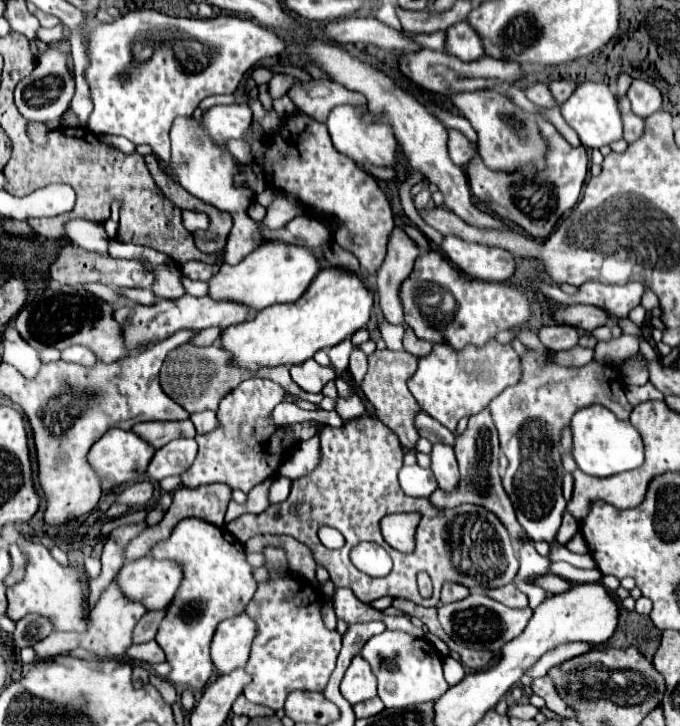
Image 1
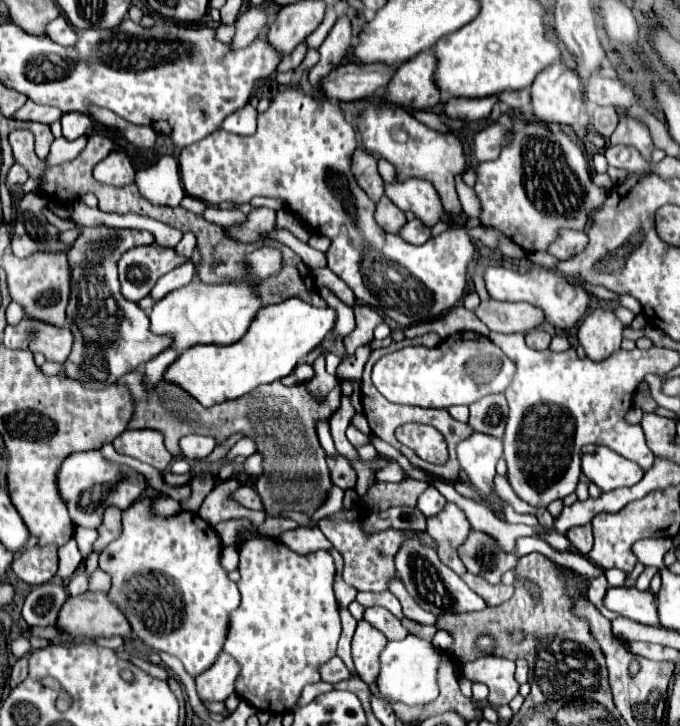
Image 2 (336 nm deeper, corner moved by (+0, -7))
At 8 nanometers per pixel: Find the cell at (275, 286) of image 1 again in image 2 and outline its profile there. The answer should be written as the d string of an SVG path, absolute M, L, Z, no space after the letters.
M265 245L247 255L245 259L247 271L241 279L233 279L217 285L209 285L193 279L189 285L167 293L161 301L155 303L153 311L149 313L151 331L155 331L157 335L171 335L173 337L171 347L177 351L187 351L193 345L209 345L209 343L231 345L239 341L247 333L259 309L263 307L263 299L259 291L261 283L279 275L281 265L283 265L281 251Z

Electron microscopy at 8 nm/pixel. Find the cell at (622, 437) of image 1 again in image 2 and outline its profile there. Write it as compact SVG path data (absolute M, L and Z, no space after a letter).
M597 447L595 453L581 457L581 469L589 481L601 491L613 491L619 487L633 487L641 481L643 469L629 459L623 459L609 447Z

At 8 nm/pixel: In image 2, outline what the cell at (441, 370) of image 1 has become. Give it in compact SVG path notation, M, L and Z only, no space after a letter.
M465 331L455 333L447 339L443 339L437 347L405 347L399 351L393 351L385 357L381 357L373 367L373 385L381 391L381 395L391 403L403 403L403 405L419 405L419 407L431 407L431 409L449 409L453 405L471 405L477 399L483 399L483 395L497 395L505 393L505 389L511 385L515 377L515 363L499 351L497 345L493 345L487 337Z

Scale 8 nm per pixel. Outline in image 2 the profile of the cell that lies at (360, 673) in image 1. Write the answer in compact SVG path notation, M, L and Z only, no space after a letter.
M365 621L357 623L355 635L353 635L353 661L355 661L355 669L361 677L361 681L365 681L367 685L371 685L379 673L379 651L383 651L387 639L381 631L375 631L375 627L371 627Z

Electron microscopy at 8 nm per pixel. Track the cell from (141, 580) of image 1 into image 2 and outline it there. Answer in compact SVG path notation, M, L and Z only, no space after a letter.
M87 591L69 597L59 613L59 627L83 637L131 637L131 625L105 591Z

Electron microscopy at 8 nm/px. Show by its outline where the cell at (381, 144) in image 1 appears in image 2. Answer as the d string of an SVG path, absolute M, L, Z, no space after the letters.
M411 177L402 183L385 183L385 195L399 209L413 211L427 227L433 227L443 215L443 205L439 203L439 195L431 181Z

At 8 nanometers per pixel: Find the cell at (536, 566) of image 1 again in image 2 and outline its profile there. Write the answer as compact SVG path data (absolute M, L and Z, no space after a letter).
M473 433L457 445L457 459L469 477L469 485L491 503L499 501L493 483L499 457L503 457L503 443L501 439L491 439L489 435Z

